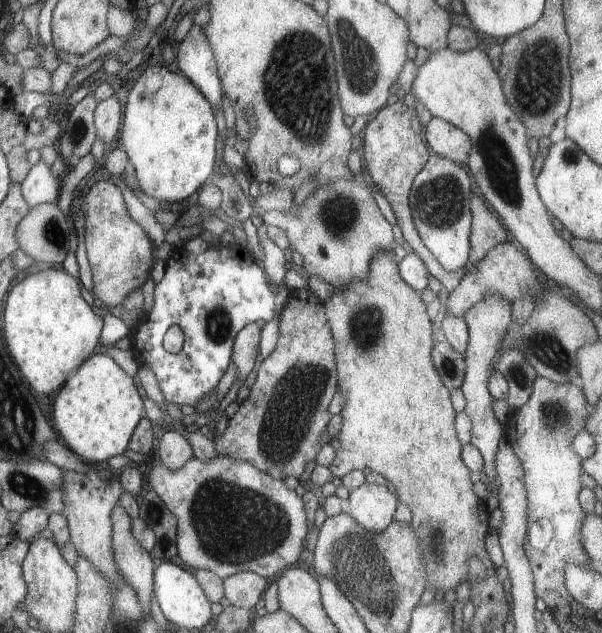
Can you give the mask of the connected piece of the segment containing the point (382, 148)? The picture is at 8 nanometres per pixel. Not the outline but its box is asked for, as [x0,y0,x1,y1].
[362,100,473,292]

